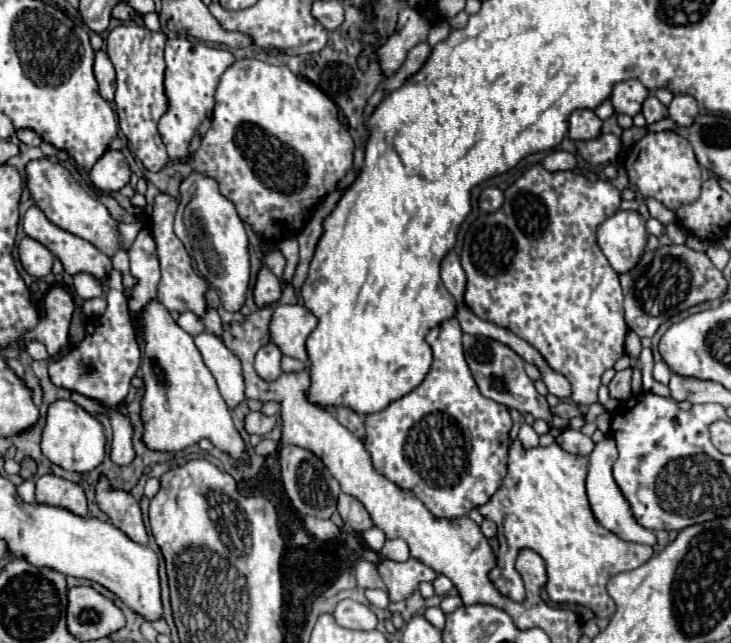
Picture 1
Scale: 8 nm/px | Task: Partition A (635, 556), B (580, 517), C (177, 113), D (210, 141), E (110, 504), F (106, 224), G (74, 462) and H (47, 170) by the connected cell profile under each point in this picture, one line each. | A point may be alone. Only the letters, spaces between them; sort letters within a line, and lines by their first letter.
A B
C
D
E
F H
G

